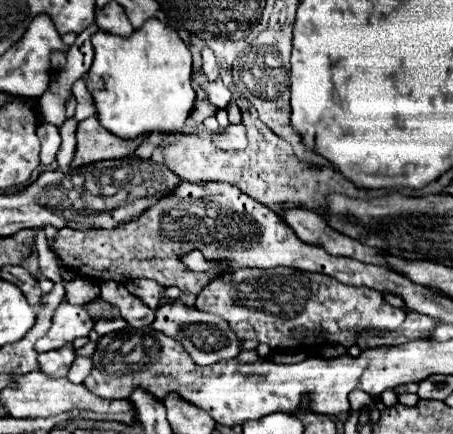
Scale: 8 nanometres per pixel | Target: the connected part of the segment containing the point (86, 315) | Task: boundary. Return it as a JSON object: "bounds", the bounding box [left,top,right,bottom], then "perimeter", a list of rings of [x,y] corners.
{"bounds":[36,302,96,352],"perimeter":[[[62,302],[52,316],[52,328],[44,338],[36,342],[36,352],[48,352],[80,336],[88,336],[94,324],[96,318],[88,312],[86,306],[74,306],[70,302]]]}

